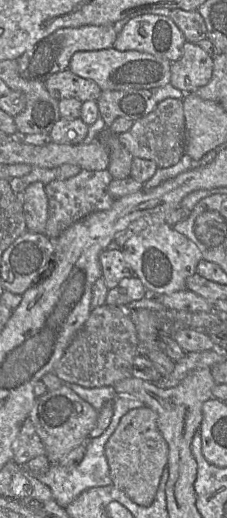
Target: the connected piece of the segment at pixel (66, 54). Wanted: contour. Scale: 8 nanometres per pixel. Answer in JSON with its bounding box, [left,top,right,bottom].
[17,24,117,82]

